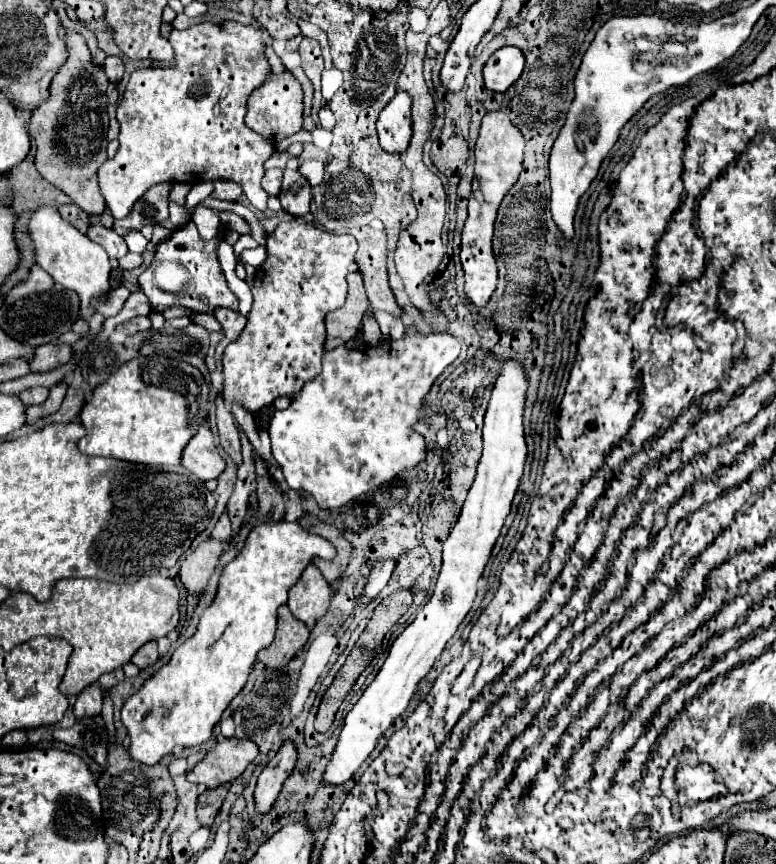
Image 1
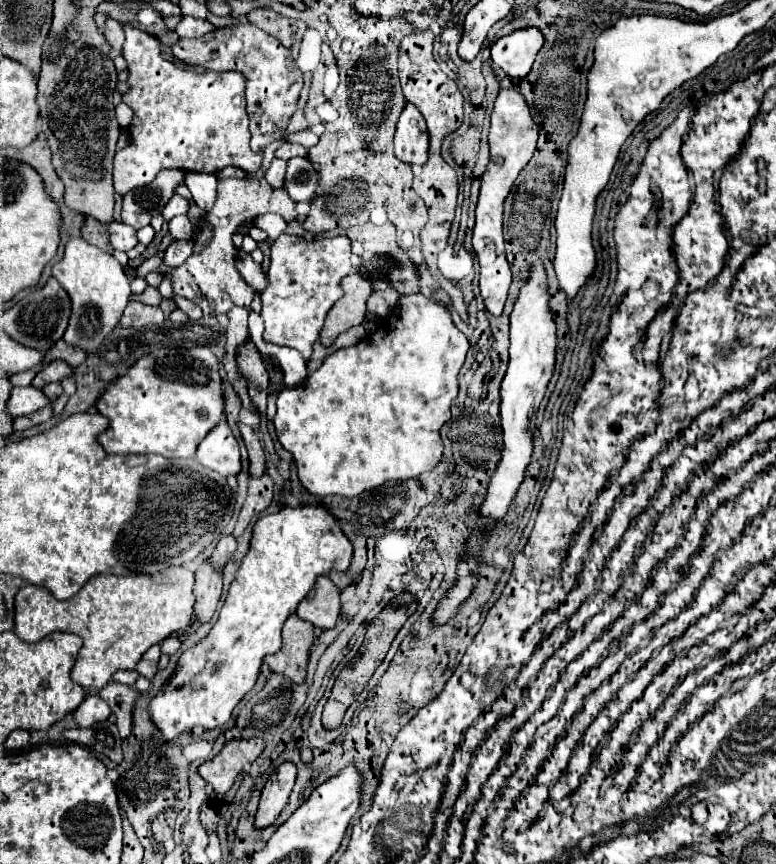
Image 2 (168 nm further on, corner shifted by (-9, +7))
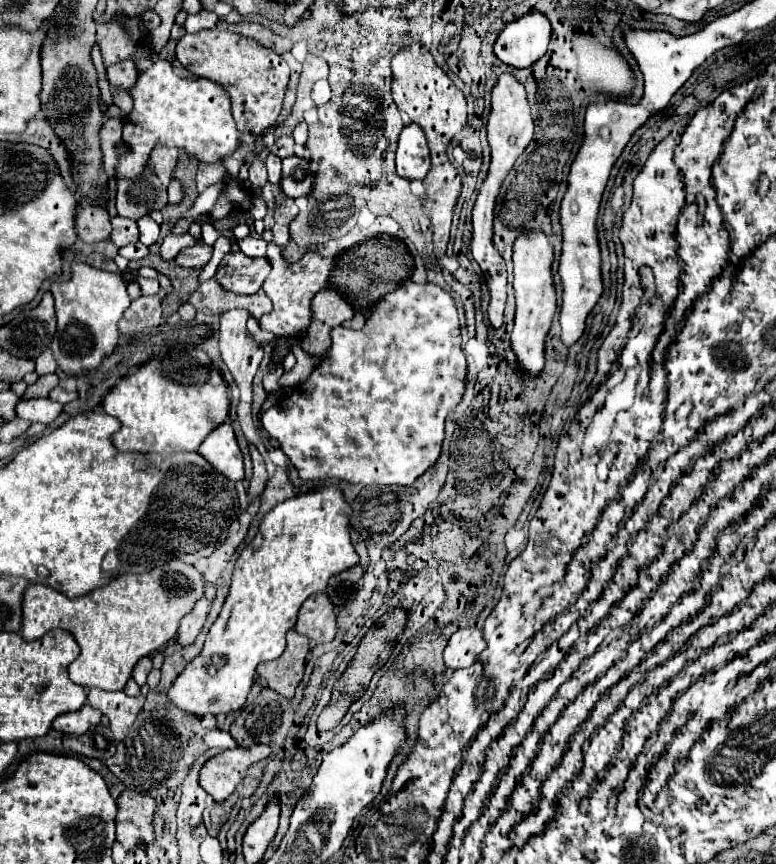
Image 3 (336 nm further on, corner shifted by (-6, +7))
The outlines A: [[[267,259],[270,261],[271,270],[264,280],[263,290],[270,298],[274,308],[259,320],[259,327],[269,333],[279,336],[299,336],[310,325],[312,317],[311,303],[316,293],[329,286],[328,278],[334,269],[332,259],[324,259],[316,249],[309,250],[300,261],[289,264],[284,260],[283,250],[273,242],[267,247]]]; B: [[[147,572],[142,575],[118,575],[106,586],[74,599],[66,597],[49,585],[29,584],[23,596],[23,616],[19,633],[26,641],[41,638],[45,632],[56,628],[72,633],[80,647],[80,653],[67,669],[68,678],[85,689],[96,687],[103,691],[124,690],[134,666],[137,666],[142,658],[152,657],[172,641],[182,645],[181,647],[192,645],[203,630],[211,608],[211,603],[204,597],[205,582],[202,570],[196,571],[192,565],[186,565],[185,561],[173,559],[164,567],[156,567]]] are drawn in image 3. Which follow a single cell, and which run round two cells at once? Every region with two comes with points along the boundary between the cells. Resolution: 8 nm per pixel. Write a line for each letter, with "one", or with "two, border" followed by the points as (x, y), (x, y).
A: one
B: two, border (203, 595), (179, 621), (174, 640)

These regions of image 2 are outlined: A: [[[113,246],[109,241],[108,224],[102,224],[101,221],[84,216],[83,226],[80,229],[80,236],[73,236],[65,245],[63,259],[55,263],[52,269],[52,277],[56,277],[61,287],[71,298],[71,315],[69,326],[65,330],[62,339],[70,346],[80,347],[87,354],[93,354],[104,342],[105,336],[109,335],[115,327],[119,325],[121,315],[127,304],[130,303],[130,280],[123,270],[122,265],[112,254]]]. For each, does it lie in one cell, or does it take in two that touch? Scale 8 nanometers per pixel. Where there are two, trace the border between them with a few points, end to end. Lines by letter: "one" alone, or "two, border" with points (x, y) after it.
A: two, border (80, 236), (106, 252), (111, 253)

